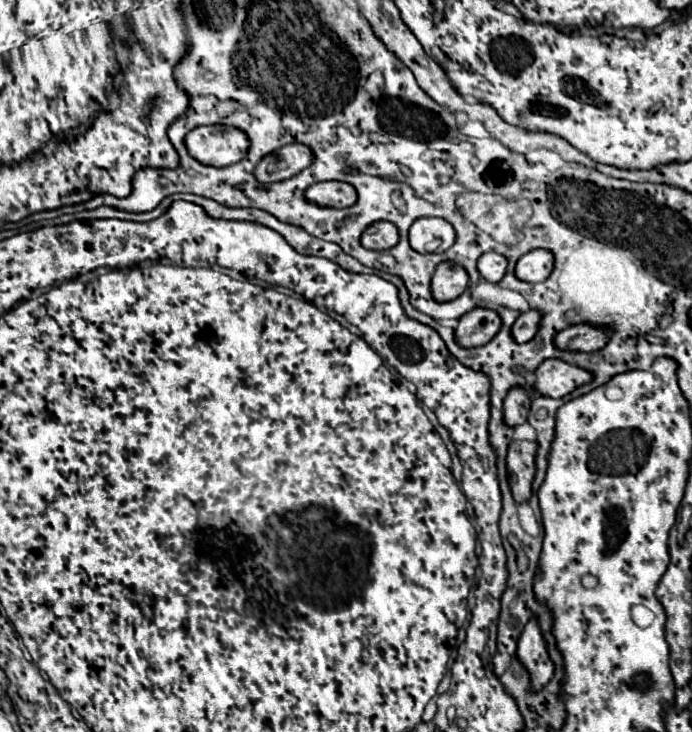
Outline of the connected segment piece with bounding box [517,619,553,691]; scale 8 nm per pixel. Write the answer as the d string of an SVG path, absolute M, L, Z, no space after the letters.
M535 619L527 623L525 631L519 637L517 659L521 661L521 665L529 671L529 677L533 679L533 691L539 691L553 677L553 663L547 655L545 641L541 637L541 631Z

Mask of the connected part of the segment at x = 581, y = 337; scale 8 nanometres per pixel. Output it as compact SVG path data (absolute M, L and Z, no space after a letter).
M573 325L567 327L565 331L559 331L553 339L557 349L563 351L583 351L583 353L593 353L605 347L605 343L609 341L607 331L593 327L593 325Z

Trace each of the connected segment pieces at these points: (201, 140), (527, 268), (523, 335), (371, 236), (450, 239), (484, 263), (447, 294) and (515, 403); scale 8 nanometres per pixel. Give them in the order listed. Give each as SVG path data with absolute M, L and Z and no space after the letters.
M209 125L197 127L185 135L185 147L195 161L211 167L227 167L241 161L247 153L249 139L233 127Z
M533 249L525 253L515 267L517 279L527 283L545 281L551 271L553 271L553 255L551 251L545 251L545 249Z
M527 311L527 313L521 313L517 317L517 321L513 323L511 327L511 335L517 343L527 343L535 337L537 329L539 329L539 321L541 321L541 313L537 311Z
M377 221L369 225L361 235L361 245L365 249L375 249L375 251L391 249L393 245L397 245L397 241L399 241L399 231L389 221Z
M421 217L409 227L409 245L417 253L423 253L425 245L433 239L441 239L441 247L437 249L437 253L447 251L455 243L453 225L441 217Z
M489 251L477 259L477 271L489 283L499 283L501 277L505 275L505 269L507 269L507 259L499 253Z
M441 263L431 279L431 293L433 299L443 303L443 301L453 301L457 299L465 289L467 289L469 277L463 267L453 265L453 263Z
M513 387L503 401L503 421L509 427L517 427L527 421L529 415L529 397L523 387Z

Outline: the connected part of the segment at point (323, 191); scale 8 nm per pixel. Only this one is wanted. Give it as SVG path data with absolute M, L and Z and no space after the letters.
M341 181L315 183L305 191L305 197L311 203L317 203L319 207L335 207L335 209L351 207L357 201L355 189L349 183L341 183Z

